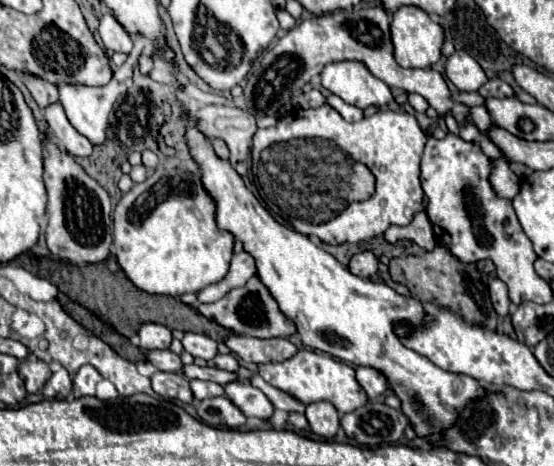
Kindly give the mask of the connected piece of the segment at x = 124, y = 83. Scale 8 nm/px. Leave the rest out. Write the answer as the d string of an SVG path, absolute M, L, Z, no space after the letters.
M138 36L134 40L134 48L132 52L128 54L126 62L114 70L112 78L108 84L104 86L84 86L84 84L68 84L68 82L60 82L56 84L58 88L58 98L60 98L60 104L64 106L66 110L66 116L70 120L70 124L80 132L84 134L92 144L102 144L106 140L106 128L108 128L108 112L112 110L112 104L116 102L118 94L122 90L128 90L132 86L132 70L134 66L138 64L138 58L140 56L152 56L154 54L154 46L148 38L144 36Z

